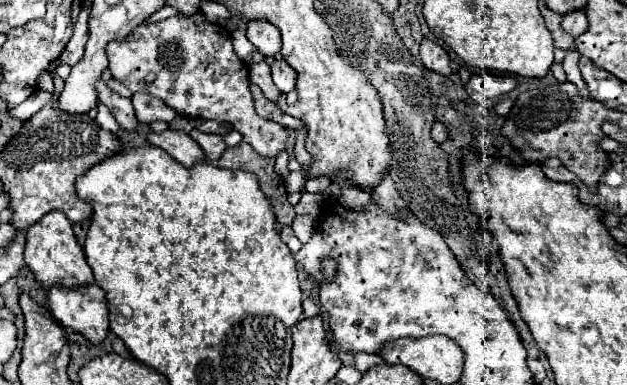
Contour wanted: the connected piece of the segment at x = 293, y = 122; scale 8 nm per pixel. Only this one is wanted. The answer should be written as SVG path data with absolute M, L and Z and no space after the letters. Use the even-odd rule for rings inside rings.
M251 85L251 91L253 91L253 99L255 99L255 111L263 119L271 119L271 121L275 121L279 125L285 125L287 129L305 129L307 131L305 123L301 123L297 117L291 117L291 115L283 113L279 107L275 107L275 103L269 101L257 85Z

